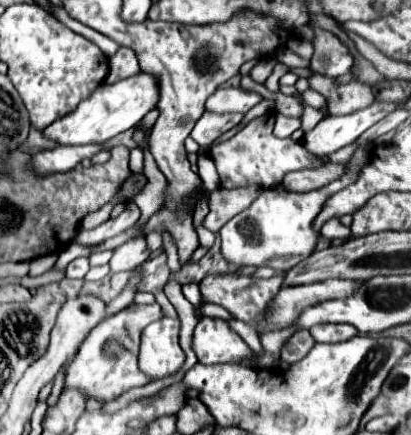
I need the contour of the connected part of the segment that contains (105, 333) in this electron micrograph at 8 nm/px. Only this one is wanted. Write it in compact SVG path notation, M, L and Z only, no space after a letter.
M158 302L148 306L132 304L100 322L82 342L74 360L66 366L66 388L80 388L88 396L112 400L134 386L150 384L150 378L138 368L138 348L140 332L144 330L144 326L148 326L148 322L154 322L156 318L160 318Z

